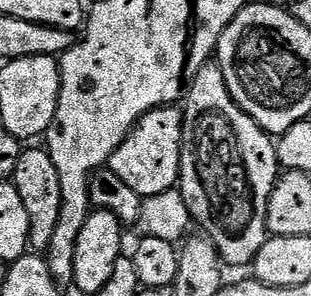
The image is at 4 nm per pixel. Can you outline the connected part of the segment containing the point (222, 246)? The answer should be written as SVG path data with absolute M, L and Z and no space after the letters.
M212 60L204 64L185 95L183 147L177 186L182 191L194 225L199 225L203 229L200 231L219 249L219 257L228 267L250 267L255 261L257 252L261 252L261 248L266 244L269 237L267 205L280 173L279 155L272 135L266 134L235 103L225 84L225 76L218 61Z

